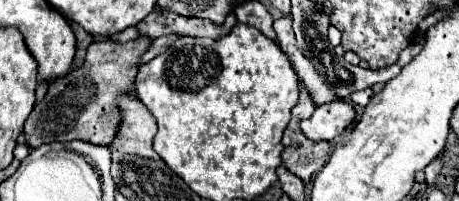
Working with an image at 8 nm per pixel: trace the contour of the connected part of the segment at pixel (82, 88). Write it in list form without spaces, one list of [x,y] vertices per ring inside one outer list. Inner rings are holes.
[[[138,37],[124,45],[102,39],[92,43],[86,51],[84,65],[76,71],[70,71],[64,77],[58,77],[50,83],[46,97],[34,107],[30,117],[24,123],[24,137],[30,149],[40,147],[50,141],[74,141],[82,139],[94,145],[110,145],[116,137],[120,113],[116,107],[116,95],[130,93],[134,77],[138,73],[138,59],[150,47],[152,39]]]

